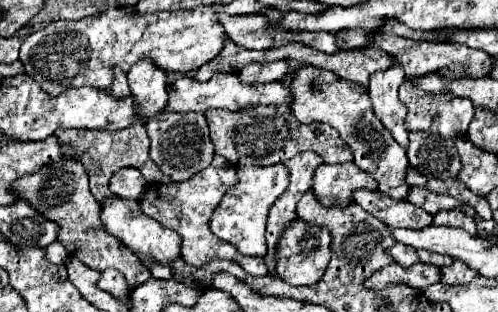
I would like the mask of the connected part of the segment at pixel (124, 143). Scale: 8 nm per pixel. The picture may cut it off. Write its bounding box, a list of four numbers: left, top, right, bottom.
[54,120,170,202]

